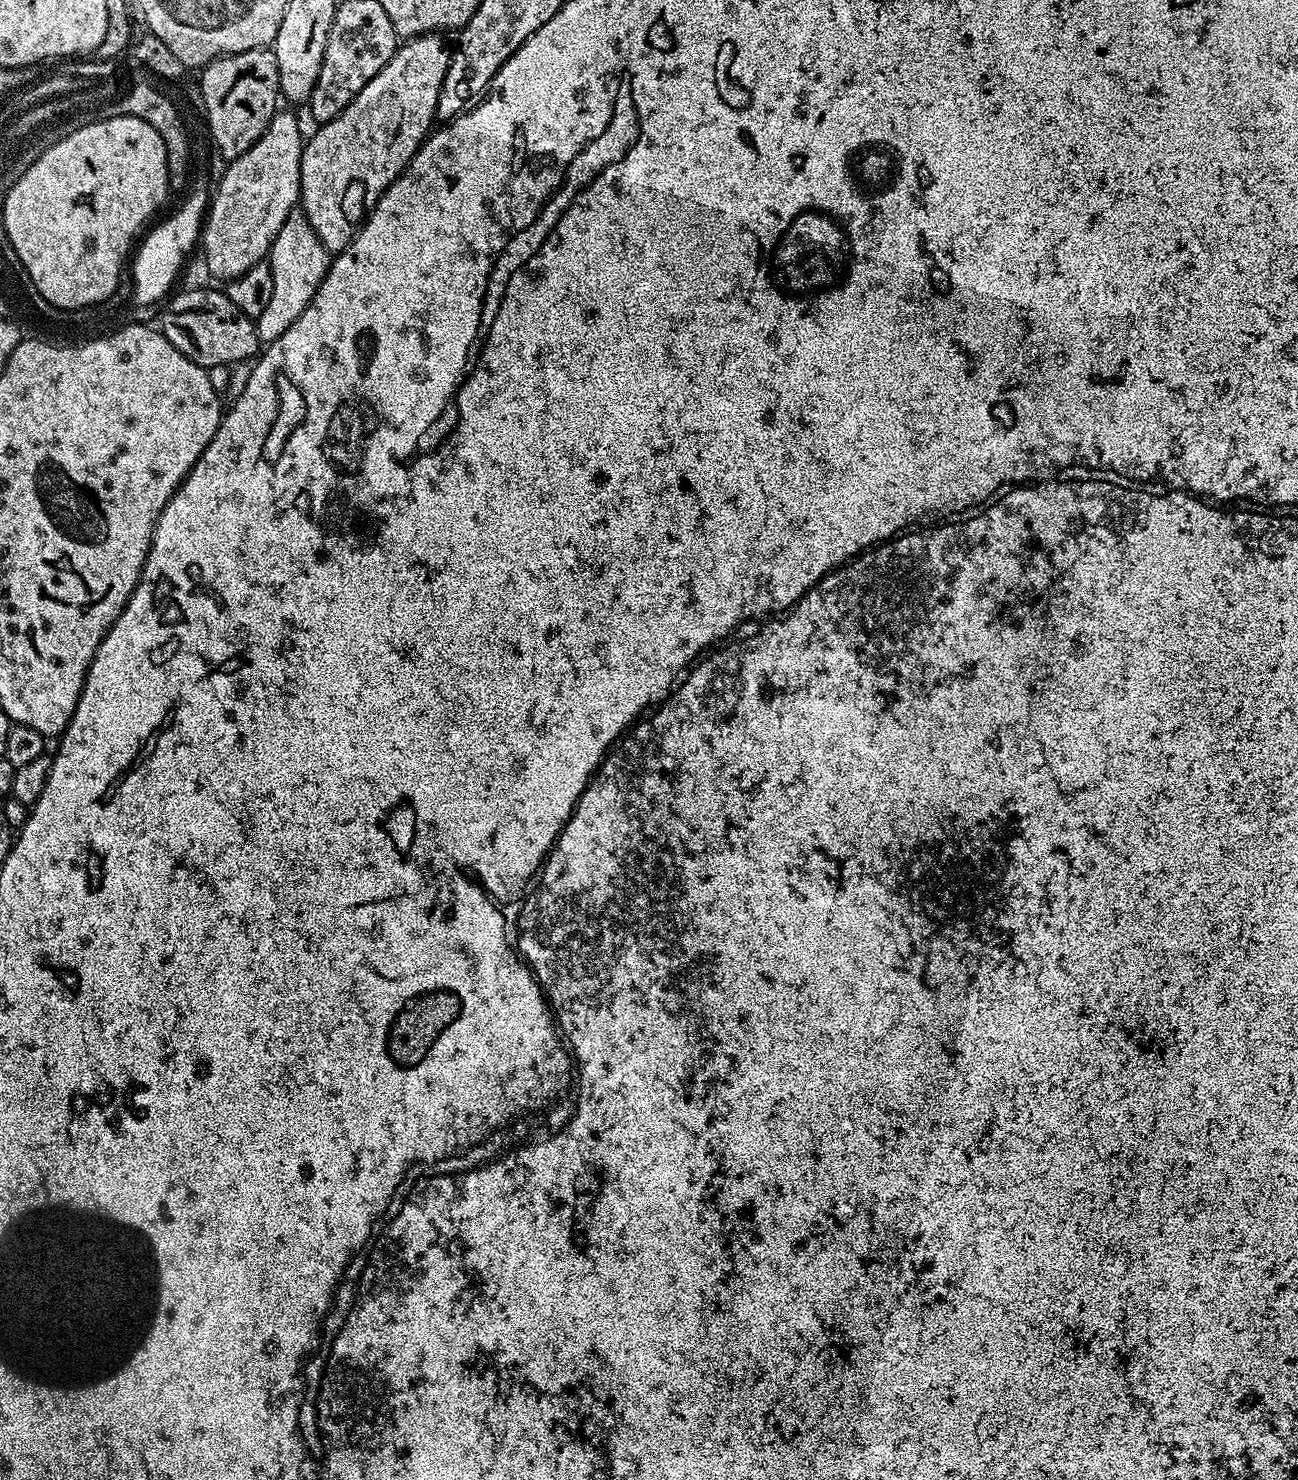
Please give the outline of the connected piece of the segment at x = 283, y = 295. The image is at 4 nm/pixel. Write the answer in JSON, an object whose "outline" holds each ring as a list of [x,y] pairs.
{"outline":[[[297,210],[288,215],[282,230],[278,230],[278,238],[274,238],[266,259],[270,274],[274,274],[274,294],[270,294],[266,310],[262,310],[262,314],[254,318],[256,333],[264,346],[282,338],[282,334],[286,334],[286,330],[290,330],[290,326],[298,322],[298,314],[302,314],[302,310],[310,306],[318,286],[322,286],[322,278],[326,278],[328,273],[330,254],[314,234],[303,211]]]}

